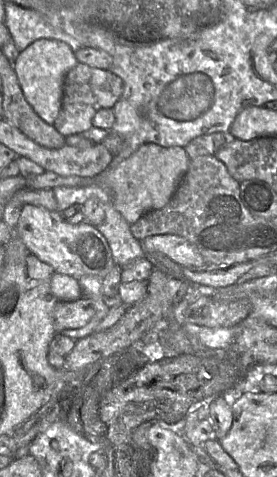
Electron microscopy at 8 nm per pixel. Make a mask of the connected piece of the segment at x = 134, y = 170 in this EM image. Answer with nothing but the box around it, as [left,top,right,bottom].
[27,143,189,224]

